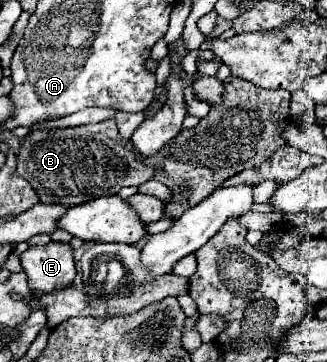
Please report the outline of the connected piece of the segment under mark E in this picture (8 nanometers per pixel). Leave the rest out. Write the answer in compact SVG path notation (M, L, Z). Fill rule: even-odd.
M50 241L48 245L28 247L20 255L20 265L28 275L28 287L38 293L66 289L76 277L74 249L70 243Z

